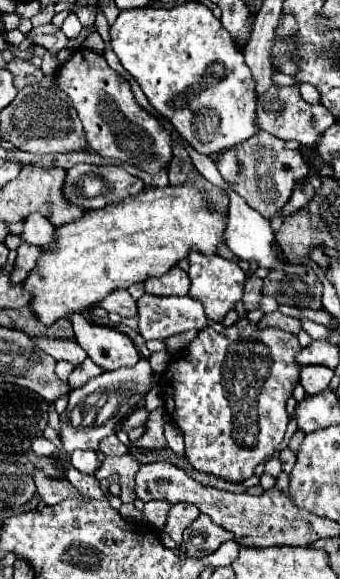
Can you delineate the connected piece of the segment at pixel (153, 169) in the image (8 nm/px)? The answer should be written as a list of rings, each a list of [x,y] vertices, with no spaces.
[[[86,46],[72,50],[72,56],[58,66],[54,80],[72,100],[94,152],[122,162],[132,162],[150,174],[156,174],[168,166],[172,160],[170,132],[136,102],[130,82],[112,70],[102,54]]]

